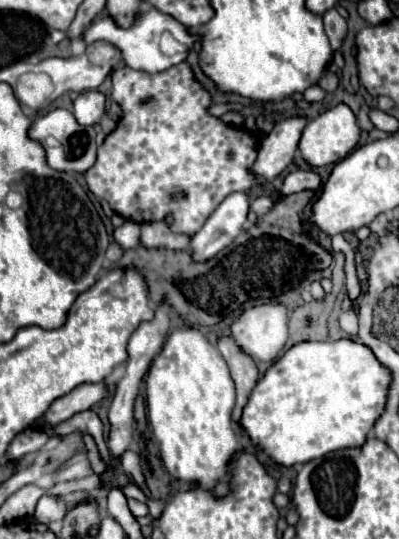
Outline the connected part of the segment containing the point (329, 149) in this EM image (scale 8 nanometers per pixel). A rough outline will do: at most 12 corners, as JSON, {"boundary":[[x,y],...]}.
{"boundary":[[339,103],[307,123],[299,151],[313,167],[333,165],[361,137]]}

